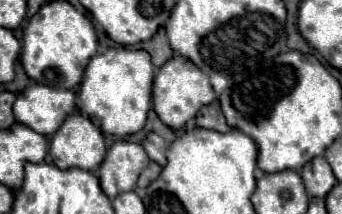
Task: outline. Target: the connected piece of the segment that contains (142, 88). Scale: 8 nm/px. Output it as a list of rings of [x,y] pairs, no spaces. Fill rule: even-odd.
[[[110,48],[104,54],[96,54],[84,74],[78,108],[86,114],[102,132],[112,136],[136,134],[146,124],[146,114],[152,100],[154,66],[150,54],[144,50]]]

